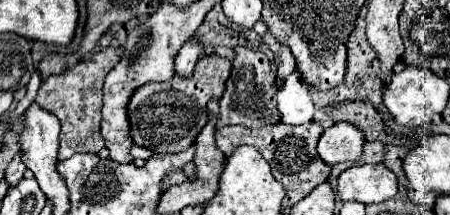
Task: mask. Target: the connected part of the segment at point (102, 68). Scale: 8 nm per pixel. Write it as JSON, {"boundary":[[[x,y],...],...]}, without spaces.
{"boundary":[[[106,47],[96,53],[96,57],[88,61],[80,61],[76,67],[60,73],[50,75],[38,89],[36,103],[42,109],[54,113],[60,121],[60,151],[58,159],[64,161],[74,153],[98,153],[104,147],[104,139],[100,135],[100,107],[102,107],[102,83],[104,77],[116,63],[120,63],[122,55],[116,47]]]}

